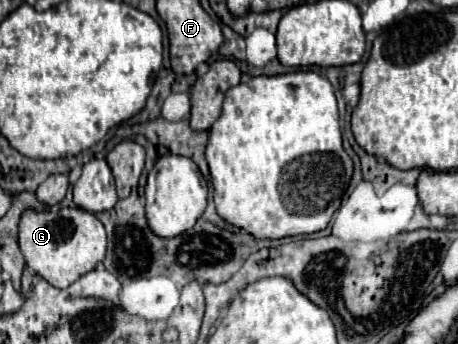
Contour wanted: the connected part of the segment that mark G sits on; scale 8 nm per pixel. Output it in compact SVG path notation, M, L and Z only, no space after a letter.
M26 208L18 224L18 244L26 266L56 288L68 288L76 278L94 270L106 256L106 234L102 222L82 208Z

